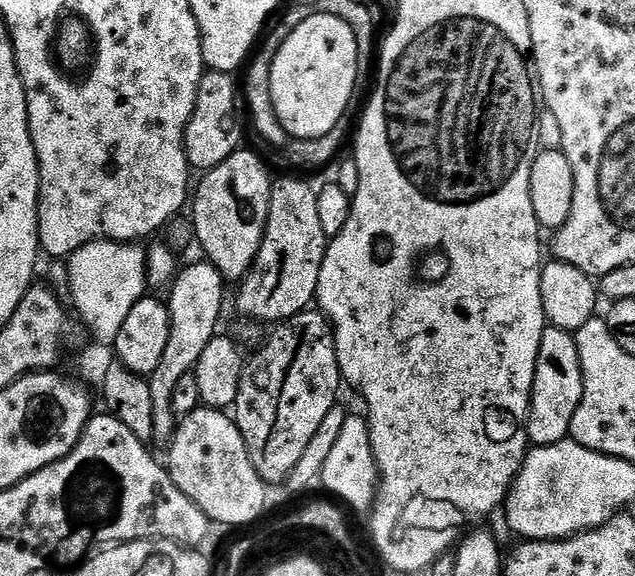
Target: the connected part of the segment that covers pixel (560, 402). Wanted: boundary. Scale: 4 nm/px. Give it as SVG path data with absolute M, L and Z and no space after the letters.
M546 330L541 337L537 364L533 370L531 398L527 403L528 438L537 445L562 442L569 435L569 425L579 400L581 400L581 362L577 357L574 336L568 331Z

